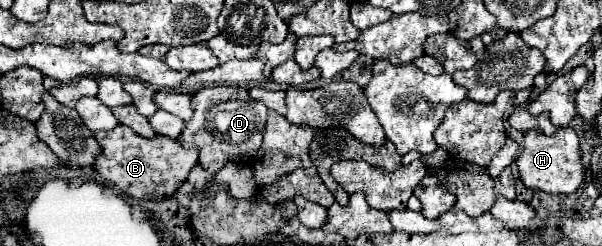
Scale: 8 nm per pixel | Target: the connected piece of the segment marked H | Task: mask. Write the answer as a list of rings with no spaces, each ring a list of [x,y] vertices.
[[[559,128],[553,136],[529,130],[523,134],[523,148],[517,158],[519,178],[527,188],[543,190],[549,194],[571,194],[585,182],[585,170],[579,156],[579,136],[573,128]]]

